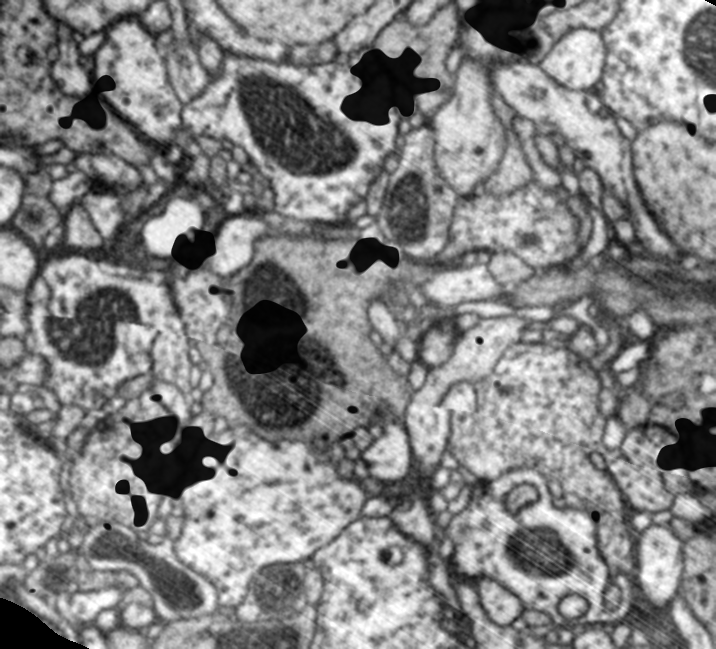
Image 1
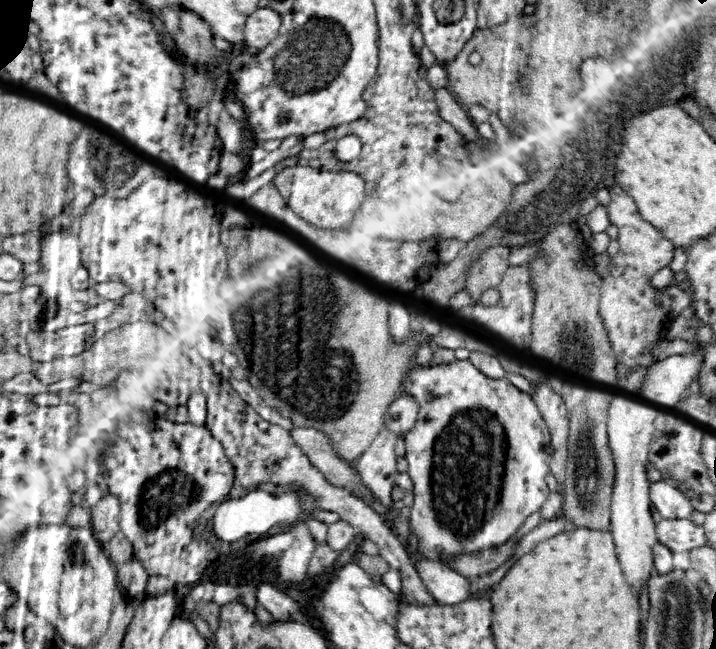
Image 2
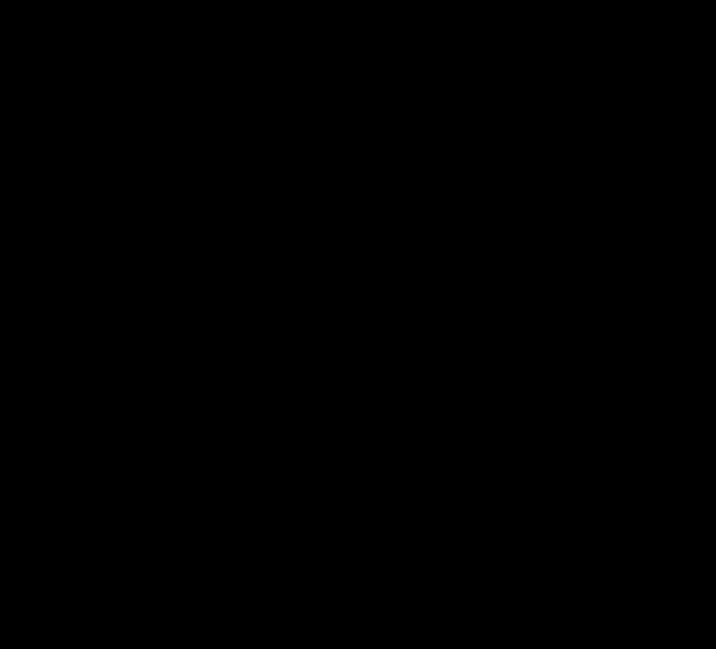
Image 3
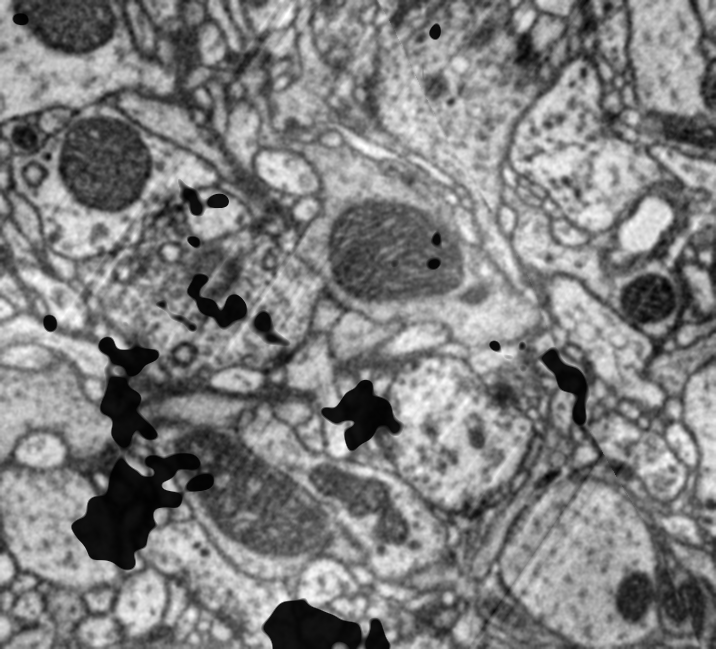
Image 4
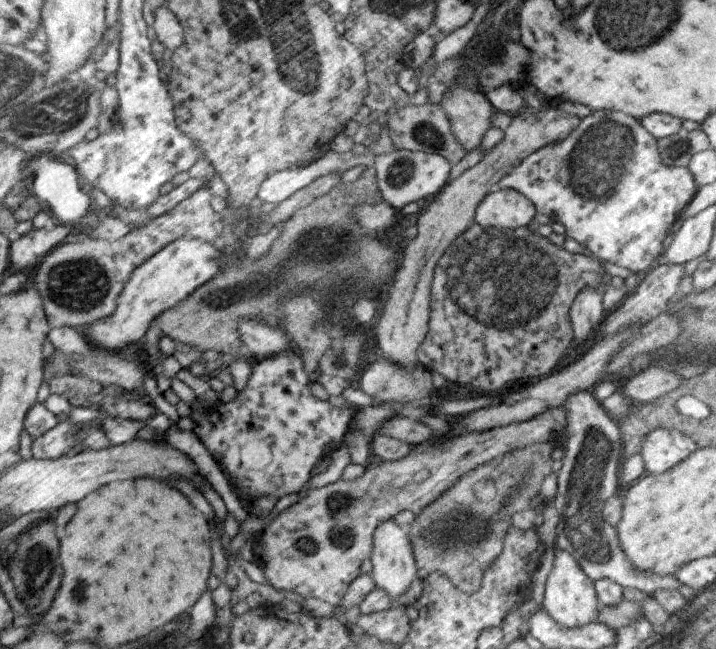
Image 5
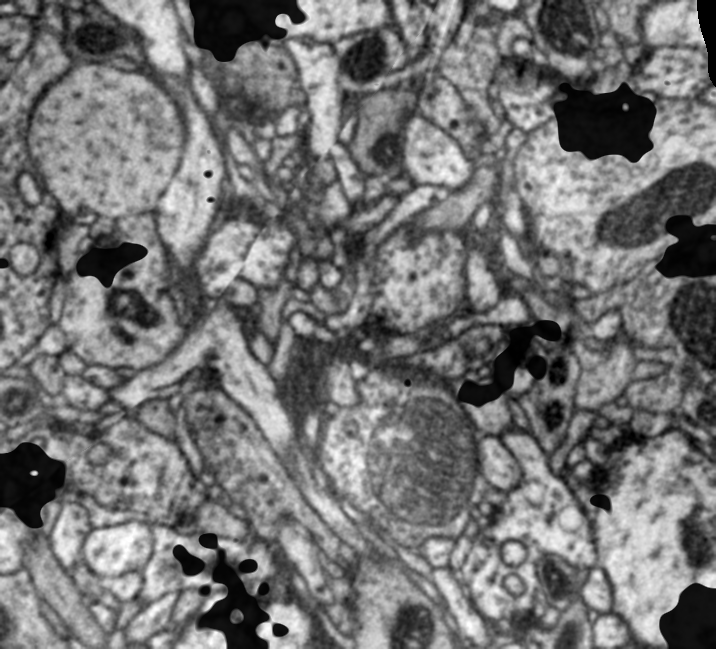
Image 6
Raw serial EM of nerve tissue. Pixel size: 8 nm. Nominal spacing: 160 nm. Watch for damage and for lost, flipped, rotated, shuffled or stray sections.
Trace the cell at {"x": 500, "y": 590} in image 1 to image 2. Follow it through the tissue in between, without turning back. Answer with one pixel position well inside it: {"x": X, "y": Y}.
{"x": 265, "y": 24}

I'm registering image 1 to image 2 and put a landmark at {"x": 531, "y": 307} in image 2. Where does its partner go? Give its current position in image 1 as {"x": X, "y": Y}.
{"x": 508, "y": 220}

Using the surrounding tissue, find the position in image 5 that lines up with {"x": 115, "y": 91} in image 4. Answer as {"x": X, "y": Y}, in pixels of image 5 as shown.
{"x": 594, "y": 102}

